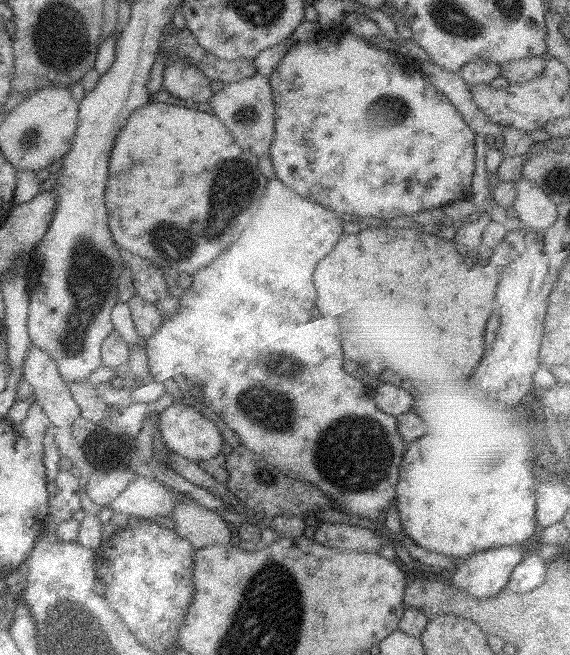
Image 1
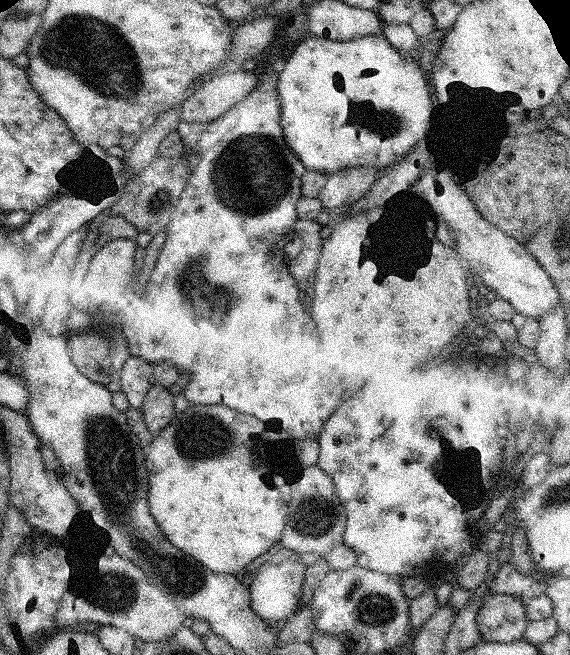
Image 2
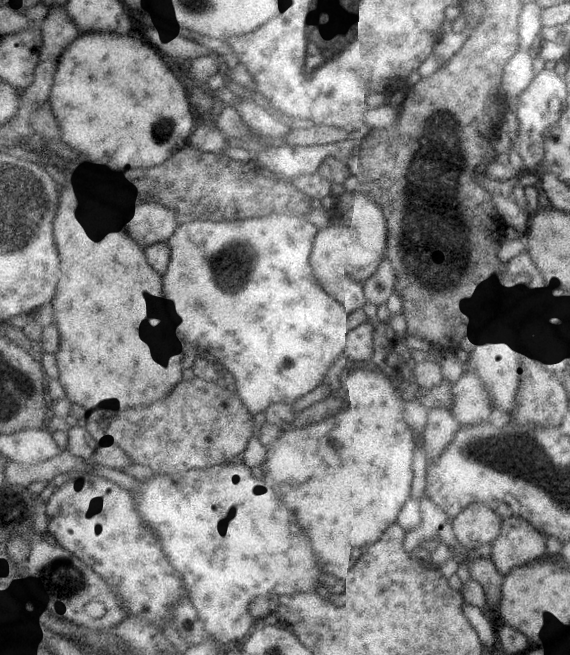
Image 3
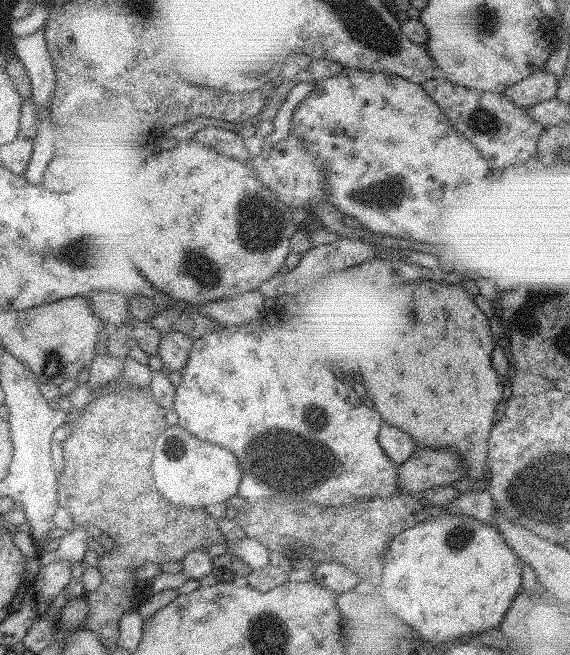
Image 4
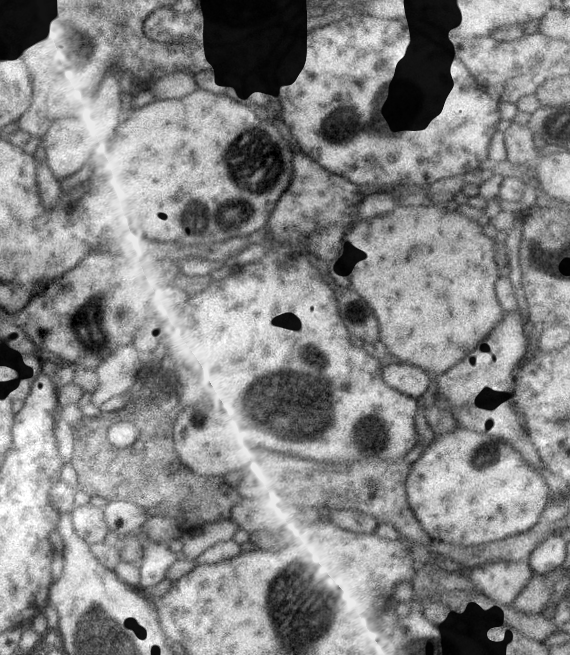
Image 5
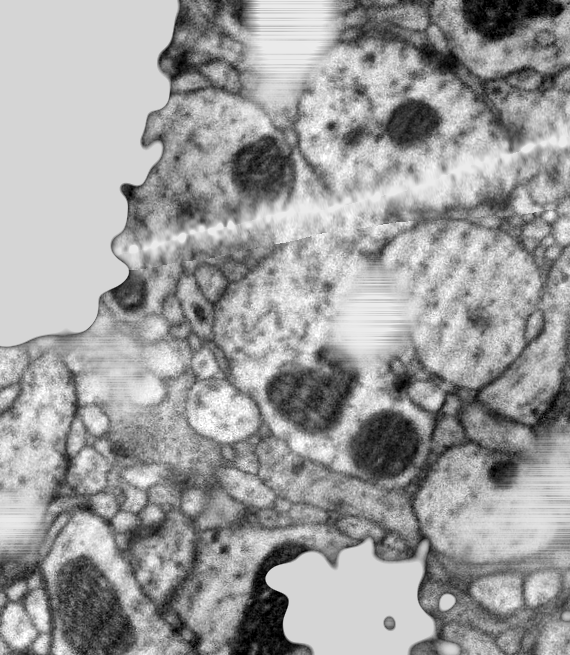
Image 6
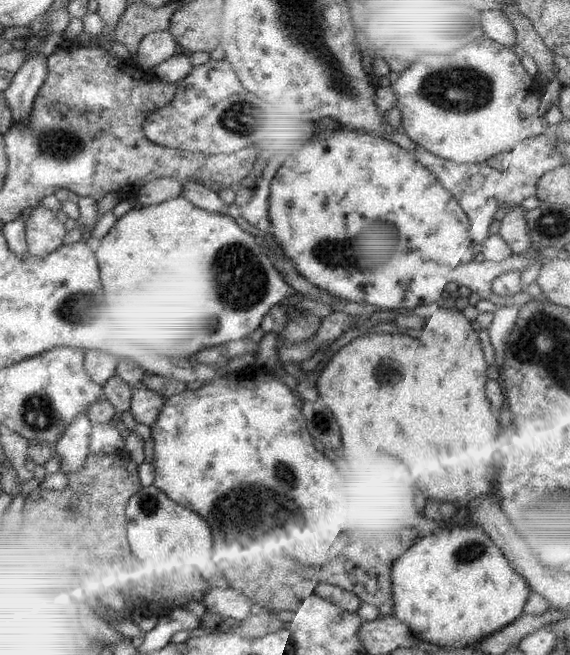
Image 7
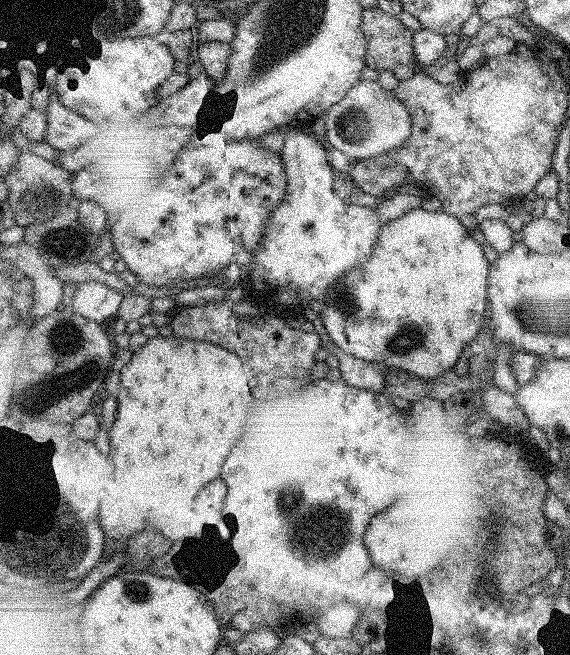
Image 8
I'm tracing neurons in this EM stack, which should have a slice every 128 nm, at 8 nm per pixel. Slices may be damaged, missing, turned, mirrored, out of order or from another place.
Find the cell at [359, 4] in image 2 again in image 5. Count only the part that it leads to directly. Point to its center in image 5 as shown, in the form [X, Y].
[547, 556]

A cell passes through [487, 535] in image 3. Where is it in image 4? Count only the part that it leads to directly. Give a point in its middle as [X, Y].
[63, 174]

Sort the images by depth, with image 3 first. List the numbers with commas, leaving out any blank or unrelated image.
3, 8, 4, 7, 5, 6, 1, 2

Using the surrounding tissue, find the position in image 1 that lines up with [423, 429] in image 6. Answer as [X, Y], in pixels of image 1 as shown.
[393, 432]

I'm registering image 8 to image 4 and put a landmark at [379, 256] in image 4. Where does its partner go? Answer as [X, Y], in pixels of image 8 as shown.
[220, 304]

